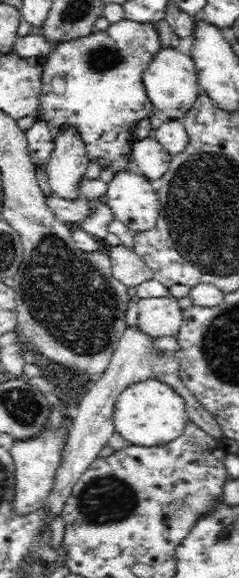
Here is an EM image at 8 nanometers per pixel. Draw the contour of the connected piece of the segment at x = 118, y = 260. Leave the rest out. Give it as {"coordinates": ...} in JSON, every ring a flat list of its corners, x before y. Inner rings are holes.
{"coordinates":[[122,244,104,248,113,263,113,276,126,287,138,287,153,279,153,270,134,252]]}

